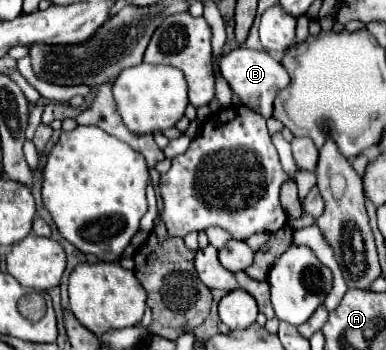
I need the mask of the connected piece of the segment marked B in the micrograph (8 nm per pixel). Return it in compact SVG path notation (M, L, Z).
M238 47L232 49L230 53L222 55L220 59L220 71L224 75L224 79L228 81L228 85L232 87L232 91L254 111L260 111L260 115L264 115L266 119L272 115L272 103L276 99L276 95L290 83L288 71L284 69L284 65L276 59L272 59L272 55L268 55L266 51L254 51L248 47Z

